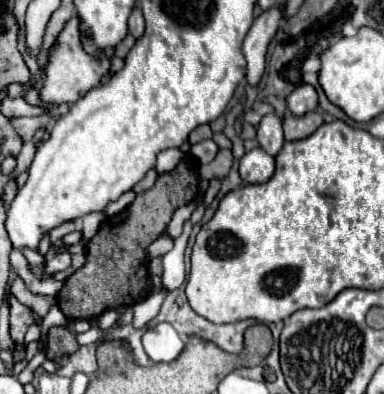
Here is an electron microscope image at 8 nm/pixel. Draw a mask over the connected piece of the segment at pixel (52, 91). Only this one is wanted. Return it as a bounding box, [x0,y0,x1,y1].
[38,17,110,105]

